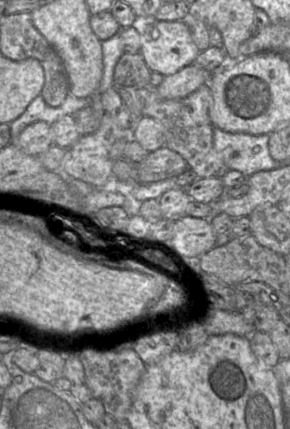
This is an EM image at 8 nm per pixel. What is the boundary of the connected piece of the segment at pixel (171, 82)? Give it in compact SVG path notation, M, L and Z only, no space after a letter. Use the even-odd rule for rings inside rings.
M193 64L165 76L157 91L160 97L166 100L182 99L207 84L210 78L211 73Z

